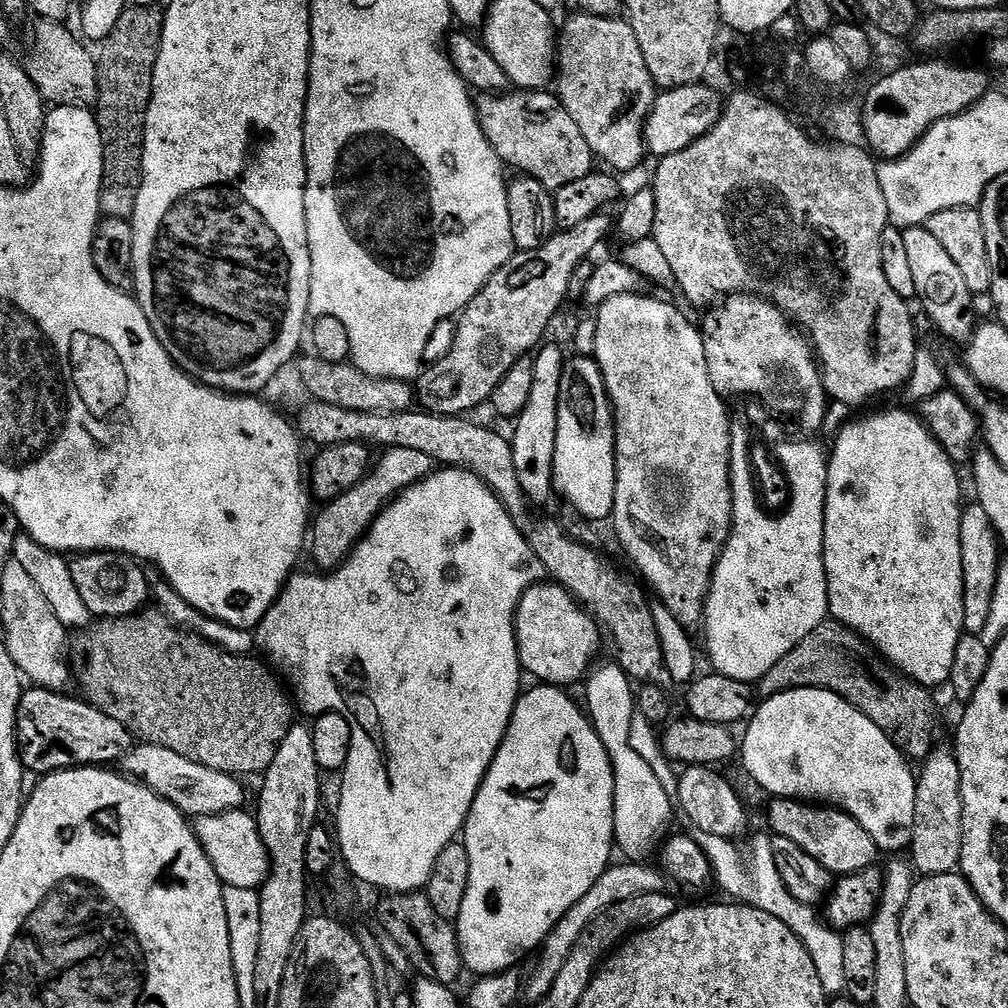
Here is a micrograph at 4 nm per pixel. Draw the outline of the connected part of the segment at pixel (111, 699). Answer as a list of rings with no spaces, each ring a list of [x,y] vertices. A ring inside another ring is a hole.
[[[141,610],[135,616],[119,616],[113,620],[97,619],[77,635],[80,636],[77,640],[75,637],[71,641],[70,667],[74,673],[75,683],[77,685],[80,683],[80,688],[84,691],[81,692],[83,699],[93,704],[98,710],[102,710],[102,714],[110,714],[110,718],[122,722],[122,726],[126,726],[126,730],[130,730],[130,734],[137,741],[154,746],[166,746],[166,750],[174,750],[174,754],[182,754],[182,758],[190,758],[190,762],[210,766],[210,770],[225,772],[237,778],[259,777],[270,766],[270,762],[274,762],[274,754],[278,754],[278,746],[282,746],[282,738],[286,738],[286,734],[292,729],[294,723],[293,701],[285,685],[277,679],[273,669],[267,663],[259,659],[251,660],[253,657],[248,654],[236,656],[233,652],[223,652],[219,646],[212,644],[209,640],[201,640],[198,636],[189,635],[183,627],[170,623],[158,610],[148,611]]]

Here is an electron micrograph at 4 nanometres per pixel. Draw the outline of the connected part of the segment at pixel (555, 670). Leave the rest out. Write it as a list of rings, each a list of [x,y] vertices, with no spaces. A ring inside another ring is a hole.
[[[533,582],[528,585],[516,611],[516,645],[520,667],[536,679],[533,681],[544,686],[579,685],[593,667],[592,659],[600,652],[600,640],[602,644],[600,625],[561,584]]]

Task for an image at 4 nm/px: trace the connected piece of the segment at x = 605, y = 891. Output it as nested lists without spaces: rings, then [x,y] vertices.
[[[648,862],[613,863],[602,874],[602,878],[598,878],[598,882],[594,882],[594,886],[590,886],[590,890],[586,890],[586,894],[582,894],[582,898],[578,898],[578,902],[574,902],[574,906],[570,906],[570,910],[566,910],[566,914],[558,922],[558,926],[554,926],[554,930],[544,939],[538,952],[540,961],[537,962],[536,969],[526,976],[526,983],[522,988],[523,1003],[543,1005],[546,994],[550,994],[550,989],[554,987],[554,981],[558,978],[563,964],[566,963],[566,958],[570,958],[570,950],[574,950],[574,942],[578,942],[578,938],[582,938],[582,930],[586,930],[586,926],[590,926],[590,922],[594,922],[594,918],[598,918],[598,914],[602,914],[602,910],[606,910],[618,902],[626,902],[626,898],[634,898],[638,894],[658,894],[669,887],[668,877],[659,867],[651,868],[652,866]]]

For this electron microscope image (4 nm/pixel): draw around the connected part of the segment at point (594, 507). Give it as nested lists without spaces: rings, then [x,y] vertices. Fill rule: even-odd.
[[[573,355],[565,359],[562,386],[558,394],[558,442],[554,446],[552,483],[555,491],[569,500],[571,509],[587,521],[611,517],[616,485],[616,419],[612,416],[612,400],[602,378],[602,370],[592,356]]]

